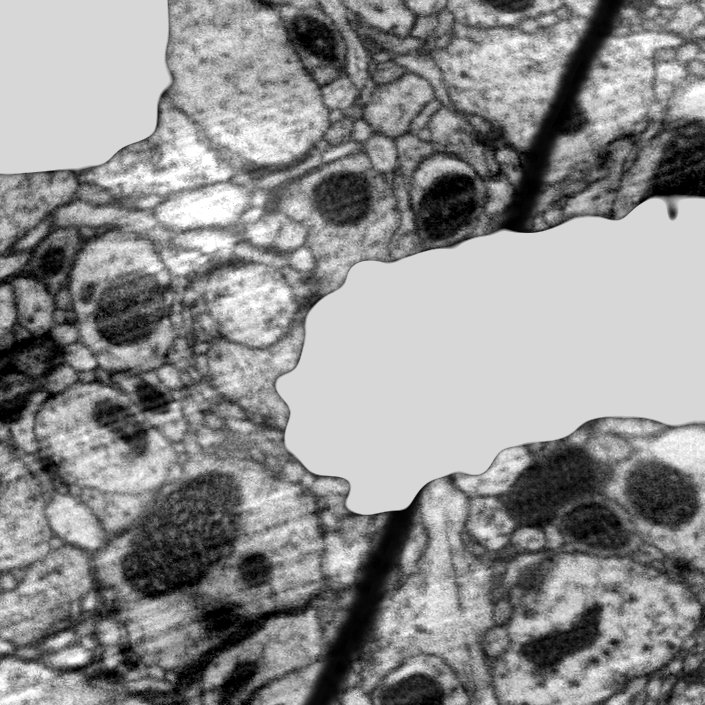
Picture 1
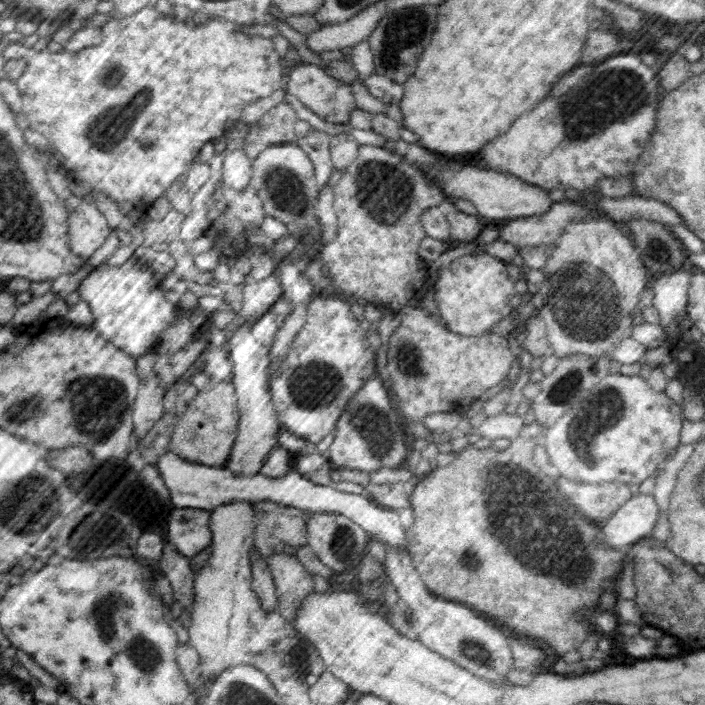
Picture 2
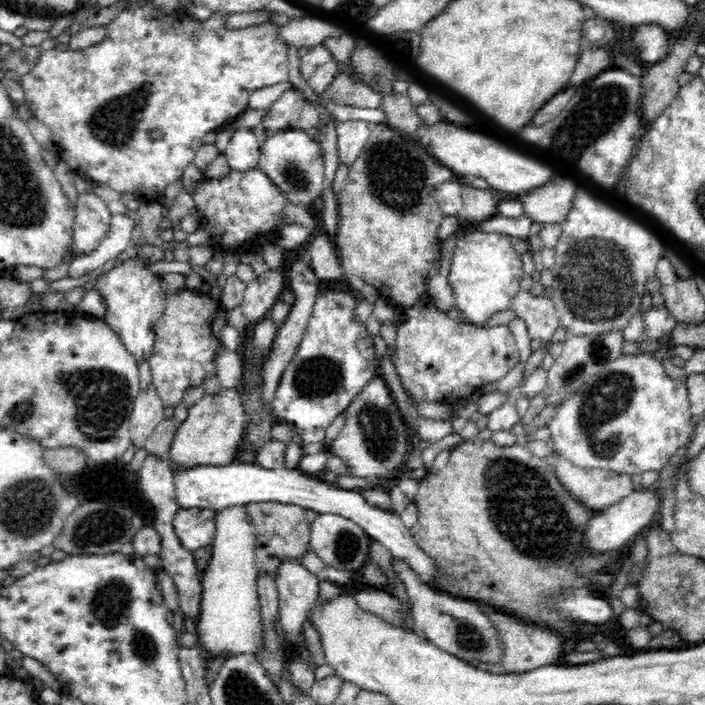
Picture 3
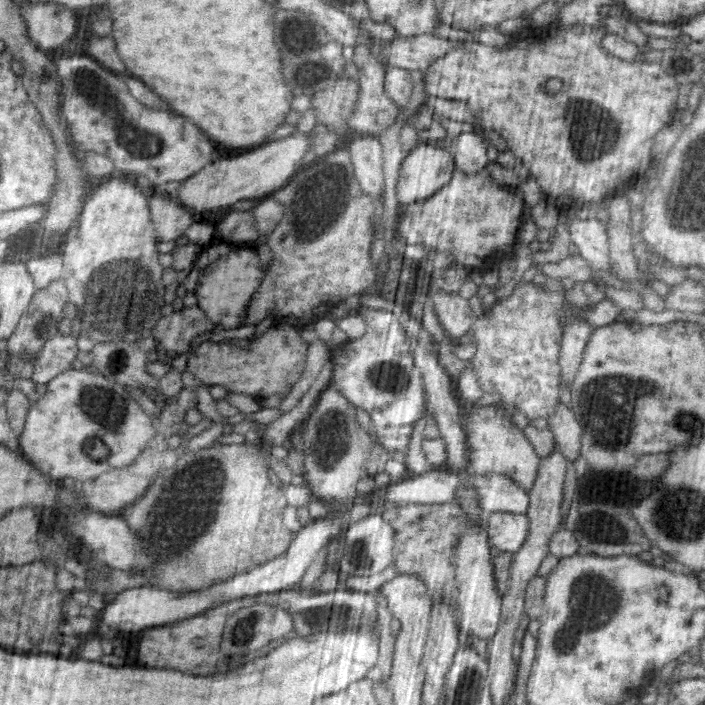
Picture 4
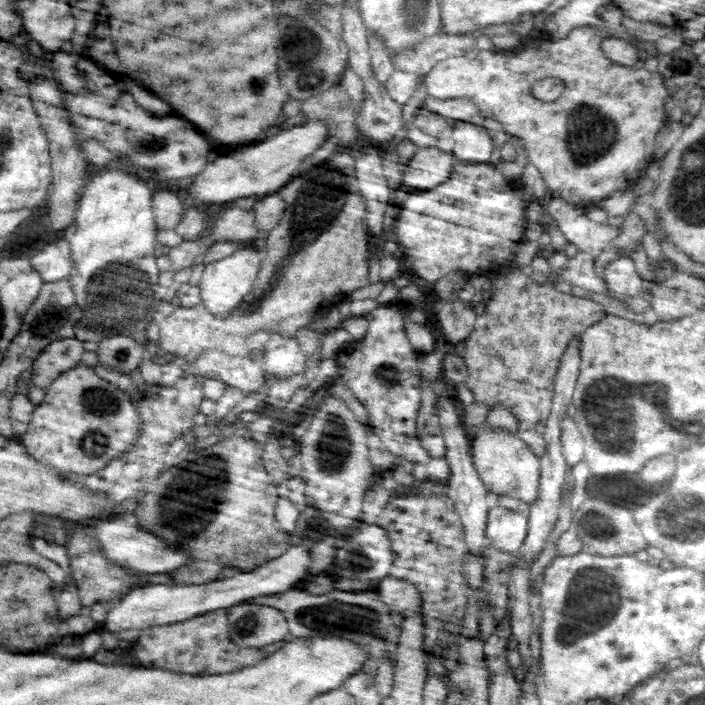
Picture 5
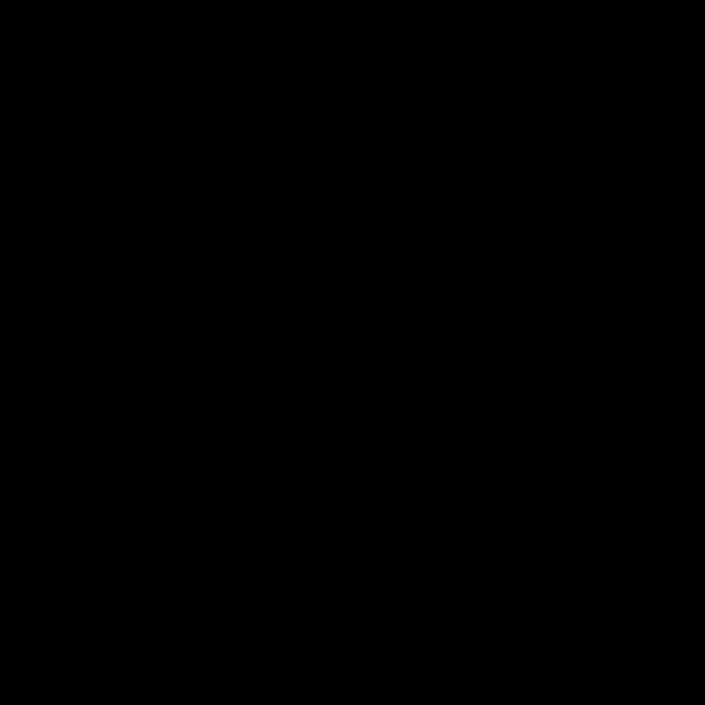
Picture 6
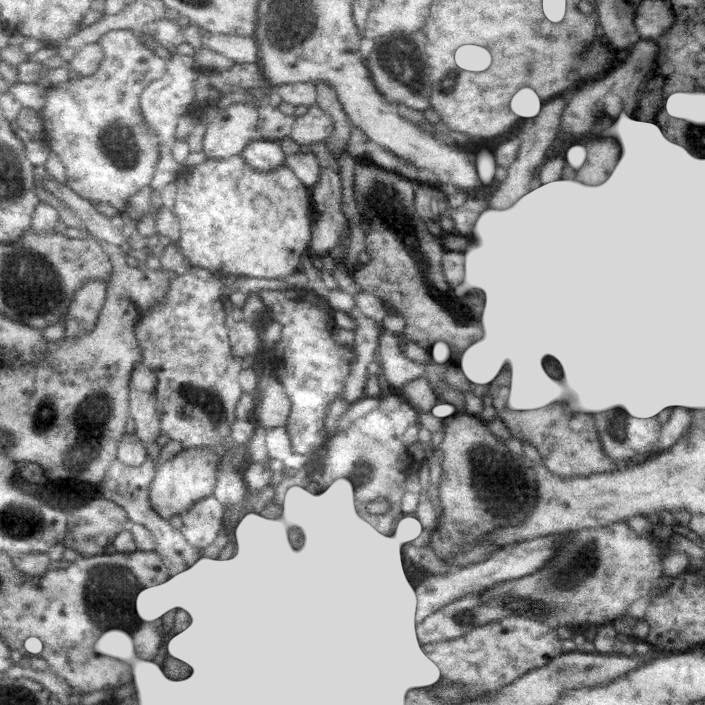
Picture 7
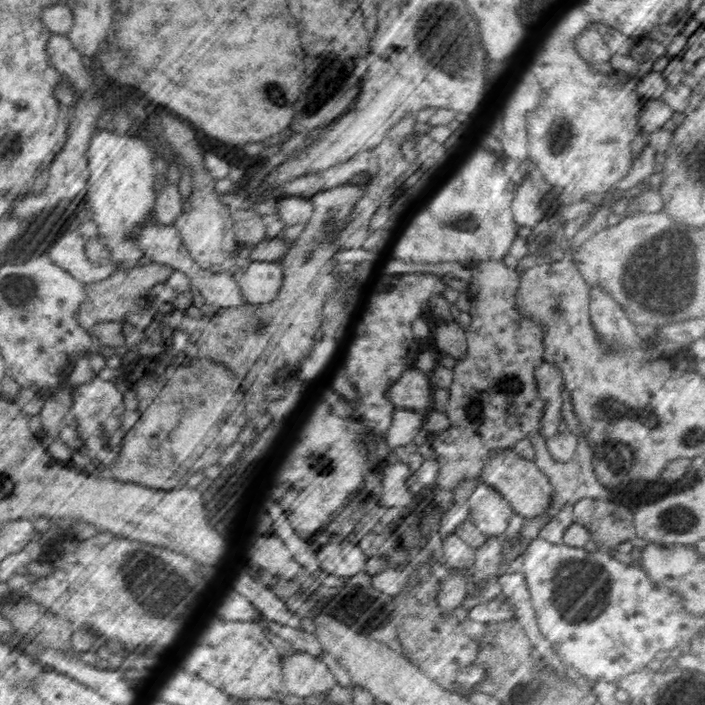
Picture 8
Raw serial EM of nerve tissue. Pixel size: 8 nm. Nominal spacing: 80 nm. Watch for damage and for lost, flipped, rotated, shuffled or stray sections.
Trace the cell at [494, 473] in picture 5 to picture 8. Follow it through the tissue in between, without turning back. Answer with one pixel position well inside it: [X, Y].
[527, 490]

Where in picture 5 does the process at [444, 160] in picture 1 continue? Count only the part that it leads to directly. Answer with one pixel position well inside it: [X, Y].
[431, 166]

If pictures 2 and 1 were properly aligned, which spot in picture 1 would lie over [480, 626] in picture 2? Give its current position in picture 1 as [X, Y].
[245, 635]

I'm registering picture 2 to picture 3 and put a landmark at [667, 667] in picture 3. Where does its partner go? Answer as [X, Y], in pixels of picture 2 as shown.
[663, 673]

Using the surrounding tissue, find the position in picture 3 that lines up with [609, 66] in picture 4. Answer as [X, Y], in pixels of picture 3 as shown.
[99, 60]

